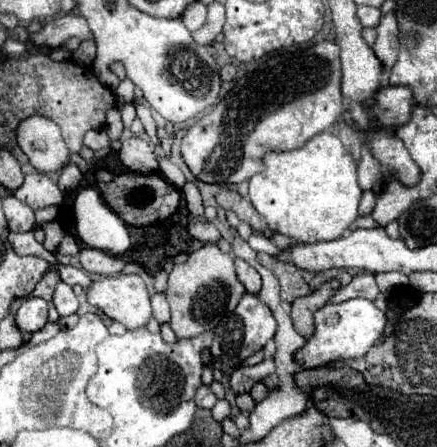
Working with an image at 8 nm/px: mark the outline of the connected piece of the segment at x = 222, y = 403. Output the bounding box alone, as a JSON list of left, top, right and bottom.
[213,400,231,422]

